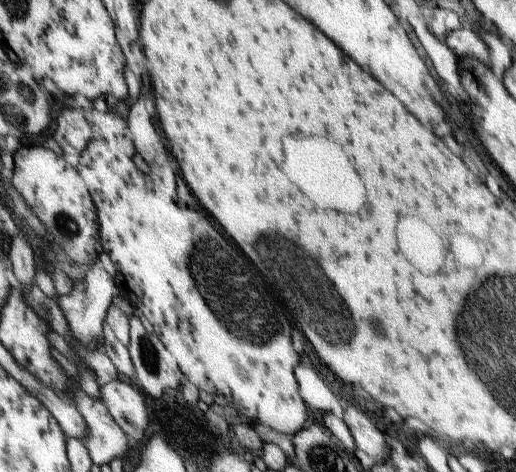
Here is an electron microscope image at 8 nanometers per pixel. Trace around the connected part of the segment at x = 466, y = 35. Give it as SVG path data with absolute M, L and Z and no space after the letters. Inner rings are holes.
M466 25L450 31L445 38L445 44L458 58L473 58L480 60L482 64L486 64L490 68L492 66L486 43L478 32L472 31Z

